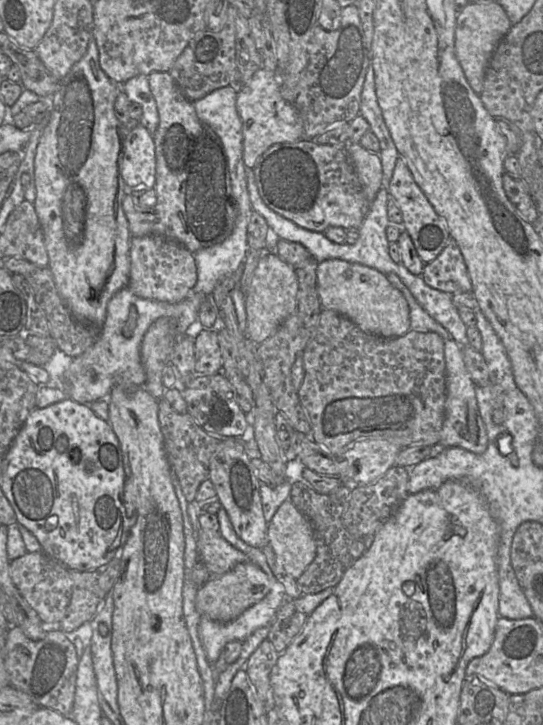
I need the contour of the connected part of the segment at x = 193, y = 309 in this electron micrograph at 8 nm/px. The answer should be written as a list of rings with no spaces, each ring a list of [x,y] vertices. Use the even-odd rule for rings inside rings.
[[[128,287],[117,291],[107,305],[104,324],[99,338],[81,355],[73,358],[63,375],[63,389],[68,396],[81,404],[90,405],[98,400],[107,400],[116,384],[144,387],[145,371],[140,359],[140,346],[148,328],[161,317],[175,321],[177,336],[183,336],[187,328],[198,318],[201,303],[207,295],[189,294],[177,303],[160,302],[141,298]]]

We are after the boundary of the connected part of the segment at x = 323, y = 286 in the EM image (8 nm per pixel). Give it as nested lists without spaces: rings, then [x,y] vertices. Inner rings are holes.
[[[328,259],[318,263],[317,291],[324,309],[351,320],[364,333],[395,338],[411,330],[407,300],[383,273],[357,263]]]

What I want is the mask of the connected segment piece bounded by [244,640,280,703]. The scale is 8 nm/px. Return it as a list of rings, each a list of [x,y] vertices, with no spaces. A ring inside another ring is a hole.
[[[264,640],[257,649],[249,656],[244,670],[248,674],[252,684],[254,685],[259,698],[265,703],[267,693],[272,696],[272,688],[270,684],[270,674],[275,666],[279,653],[269,640]]]

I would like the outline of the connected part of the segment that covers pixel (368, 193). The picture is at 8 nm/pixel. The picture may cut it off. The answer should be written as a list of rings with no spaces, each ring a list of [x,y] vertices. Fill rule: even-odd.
[[[358,142],[351,143],[348,153],[360,179],[368,203],[374,201],[382,187],[382,163],[378,154],[362,147]]]

